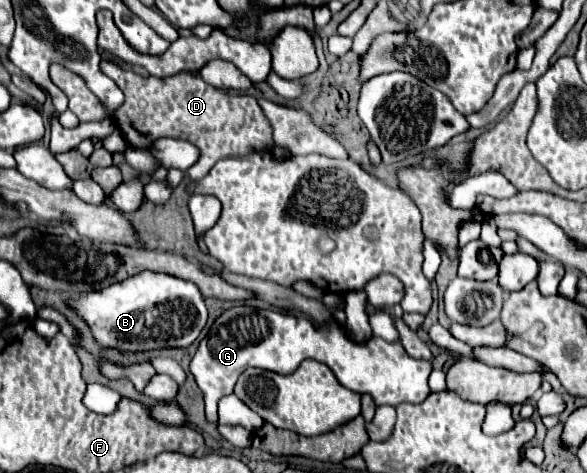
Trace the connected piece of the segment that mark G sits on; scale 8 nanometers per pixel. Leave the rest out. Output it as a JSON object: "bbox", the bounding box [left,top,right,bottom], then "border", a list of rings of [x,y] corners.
{"bbox":[190,306,432,422],"border":[[[234,306],[216,318],[190,362],[190,372],[204,394],[206,418],[216,422],[218,400],[232,394],[238,376],[246,368],[264,368],[278,374],[290,374],[306,358],[324,362],[342,386],[360,394],[372,394],[376,406],[398,406],[402,402],[420,404],[430,394],[428,376],[432,372],[432,364],[428,360],[408,356],[398,342],[390,344],[374,336],[362,344],[356,344],[336,322],[330,328],[320,324],[314,326],[314,322],[304,316],[290,316],[252,306]]]}

